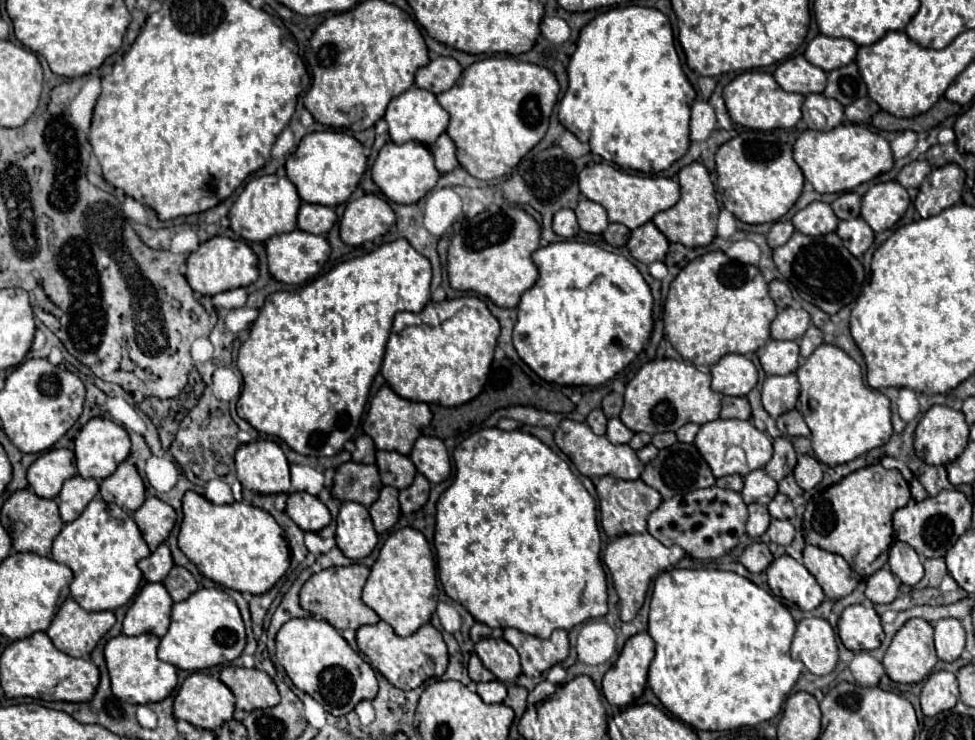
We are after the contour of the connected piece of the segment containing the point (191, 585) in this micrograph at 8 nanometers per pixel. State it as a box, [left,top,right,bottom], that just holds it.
[163,567,197,603]

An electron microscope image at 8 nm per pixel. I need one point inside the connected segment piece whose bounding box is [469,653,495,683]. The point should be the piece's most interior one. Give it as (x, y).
(477, 672)

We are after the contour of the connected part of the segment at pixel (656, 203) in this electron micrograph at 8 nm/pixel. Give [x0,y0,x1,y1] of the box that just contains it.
[579,163,679,229]

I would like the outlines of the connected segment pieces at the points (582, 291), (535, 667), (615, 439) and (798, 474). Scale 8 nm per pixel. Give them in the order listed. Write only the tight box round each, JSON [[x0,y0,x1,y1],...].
[[513,241,653,385],[503,629,569,677],[605,419,633,445],[793,455,823,491]]

